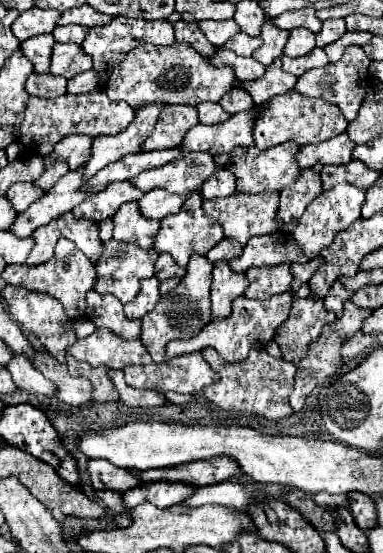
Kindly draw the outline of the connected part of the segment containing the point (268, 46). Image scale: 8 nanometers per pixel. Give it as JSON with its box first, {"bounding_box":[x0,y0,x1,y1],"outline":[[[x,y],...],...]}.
{"bounding_box":[253,17,289,65],"outline":[[[267,17],[267,21],[265,21],[265,25],[261,29],[263,45],[253,53],[253,59],[257,59],[263,65],[271,65],[277,57],[283,55],[283,45],[285,45],[287,37],[289,37],[289,33],[277,29],[275,25],[271,25],[271,21]]]}

